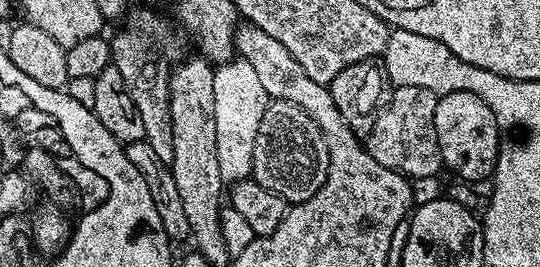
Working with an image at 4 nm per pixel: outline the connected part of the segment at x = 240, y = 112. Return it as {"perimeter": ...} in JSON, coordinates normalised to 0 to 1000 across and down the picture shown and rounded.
{"perimeter":[[[433,217],[400,243],[394,273],[398,322],[398,532],[406,577],[406,637],[417,682],[456,670],[469,640],[472,502],[480,502],[480,457],[502,386],[494,337],[480,311],[465,232]]]}

